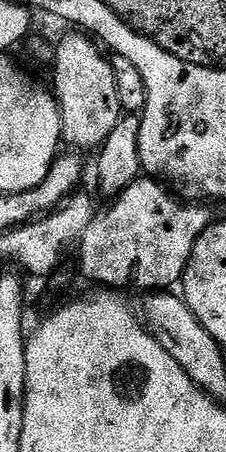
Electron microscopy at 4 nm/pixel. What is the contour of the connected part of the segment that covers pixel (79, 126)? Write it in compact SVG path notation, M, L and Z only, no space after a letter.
M72 30L72 33L62 37L60 45L55 45L54 48L54 65L56 64L54 95L56 103L60 105L60 135L63 143L67 147L69 144L72 147L69 149L72 150L80 150L76 148L99 149L100 145L106 142L106 138L110 138L110 130L114 130L114 126L118 126L122 115L118 98L118 82L114 78L111 61L106 56L104 58L96 47L98 44L95 39Z

